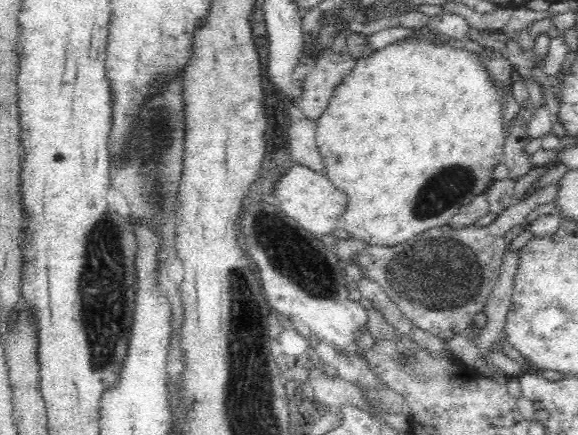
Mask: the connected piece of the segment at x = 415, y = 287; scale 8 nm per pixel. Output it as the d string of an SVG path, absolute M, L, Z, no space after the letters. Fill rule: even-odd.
M549 184L527 199L513 202L487 226L429 228L394 246L364 246L351 262L360 265L364 277L378 283L414 326L448 340L464 328L473 327L474 316L484 311L485 302L499 280L506 234L541 204L555 202L558 189L557 184Z

